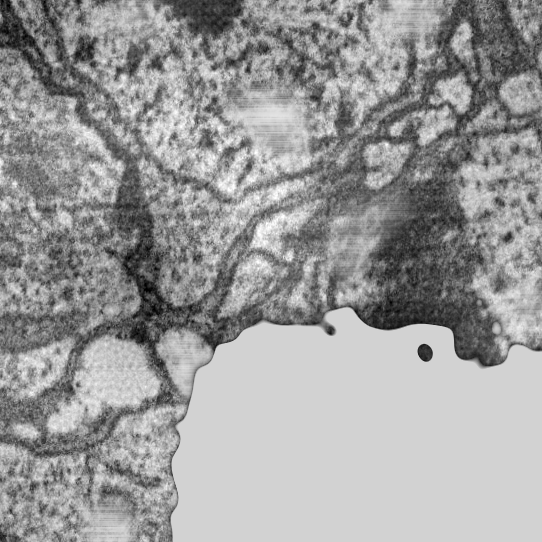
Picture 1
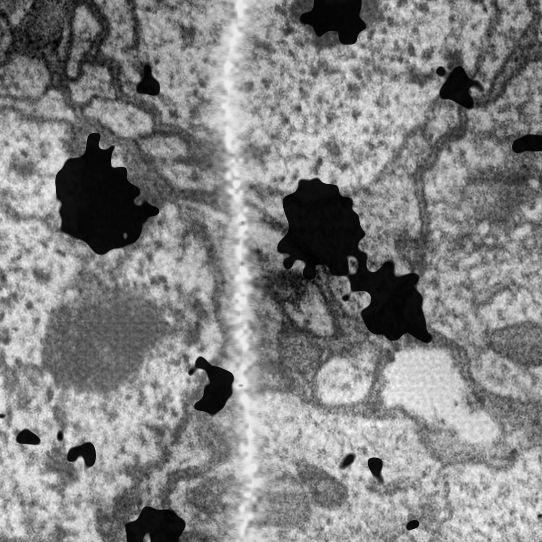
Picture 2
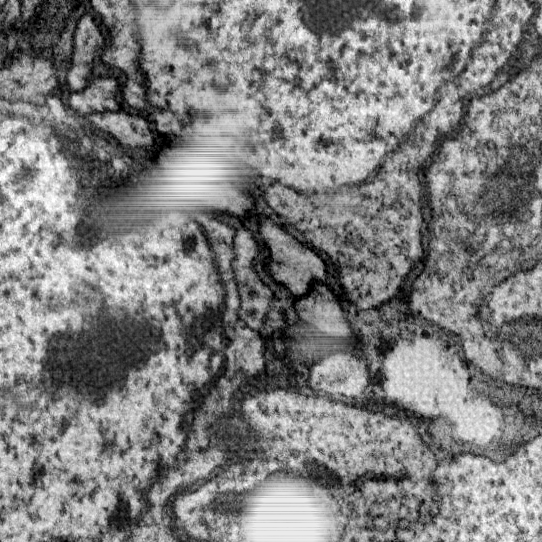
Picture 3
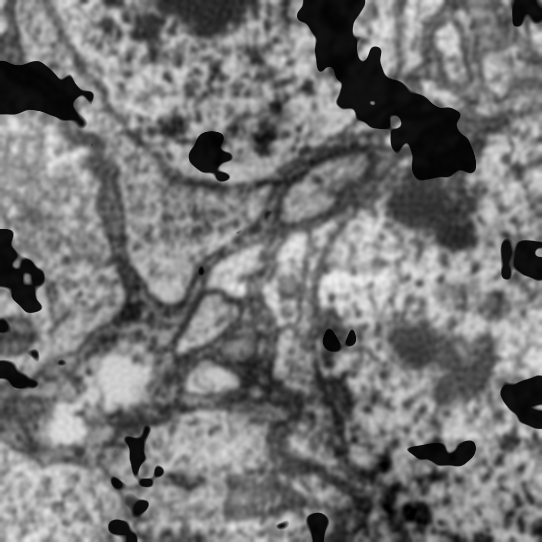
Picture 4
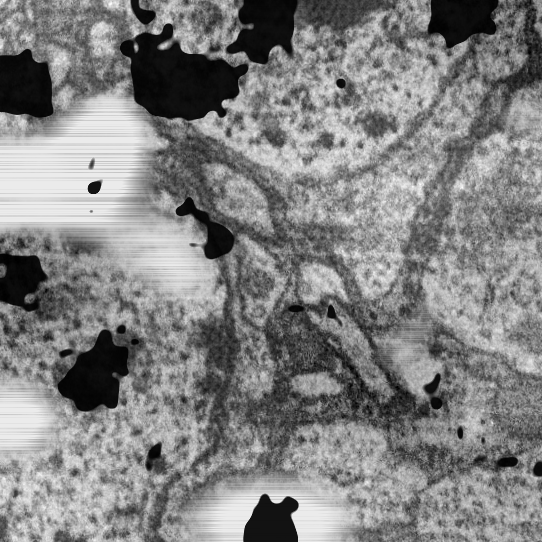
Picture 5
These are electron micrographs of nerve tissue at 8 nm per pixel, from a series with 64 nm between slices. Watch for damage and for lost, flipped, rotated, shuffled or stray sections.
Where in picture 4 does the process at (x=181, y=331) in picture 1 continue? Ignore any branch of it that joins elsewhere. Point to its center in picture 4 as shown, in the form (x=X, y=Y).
(x=205, y=378)

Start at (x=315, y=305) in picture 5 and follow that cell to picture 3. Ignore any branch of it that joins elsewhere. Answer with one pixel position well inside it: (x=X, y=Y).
(x=294, y=267)

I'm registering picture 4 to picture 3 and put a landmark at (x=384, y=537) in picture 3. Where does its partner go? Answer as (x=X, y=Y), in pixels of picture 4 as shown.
(x=157, y=537)

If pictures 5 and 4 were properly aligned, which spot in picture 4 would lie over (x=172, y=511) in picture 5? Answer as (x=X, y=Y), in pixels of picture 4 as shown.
(x=369, y=511)

